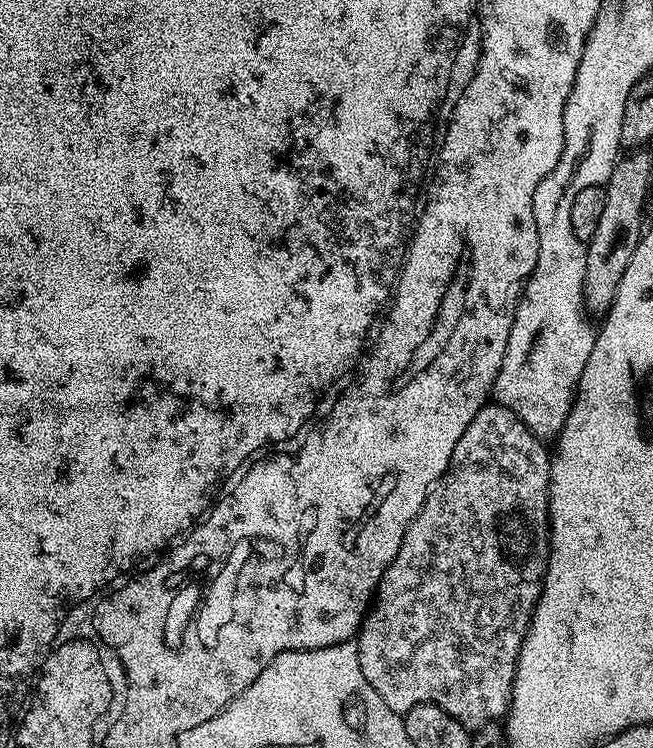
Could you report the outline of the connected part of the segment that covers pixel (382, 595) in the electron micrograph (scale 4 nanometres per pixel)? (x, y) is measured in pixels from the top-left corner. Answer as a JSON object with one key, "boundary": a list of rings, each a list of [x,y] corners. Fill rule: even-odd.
{"boundary":[[[489,402],[478,410],[478,414],[474,414],[470,426],[466,426],[462,438],[458,438],[458,446],[454,446],[454,454],[450,458],[448,469],[429,488],[422,510],[413,518],[404,532],[402,546],[394,562],[390,562],[390,566],[382,574],[380,584],[374,593],[374,603],[365,615],[356,640],[362,674],[366,674],[366,682],[370,682],[374,690],[378,690],[378,698],[382,698],[382,702],[386,702],[390,710],[403,714],[419,704],[433,704],[446,710],[450,718],[458,718],[458,722],[462,722],[462,726],[469,730],[479,730],[491,725],[507,713],[508,701],[512,698],[512,679],[516,673],[516,659],[524,641],[528,621],[532,619],[532,612],[540,600],[540,590],[544,587],[544,572],[548,568],[548,558],[545,553],[550,543],[548,487],[552,461],[549,449],[547,452],[544,444],[545,441],[536,437],[509,408]]]}

